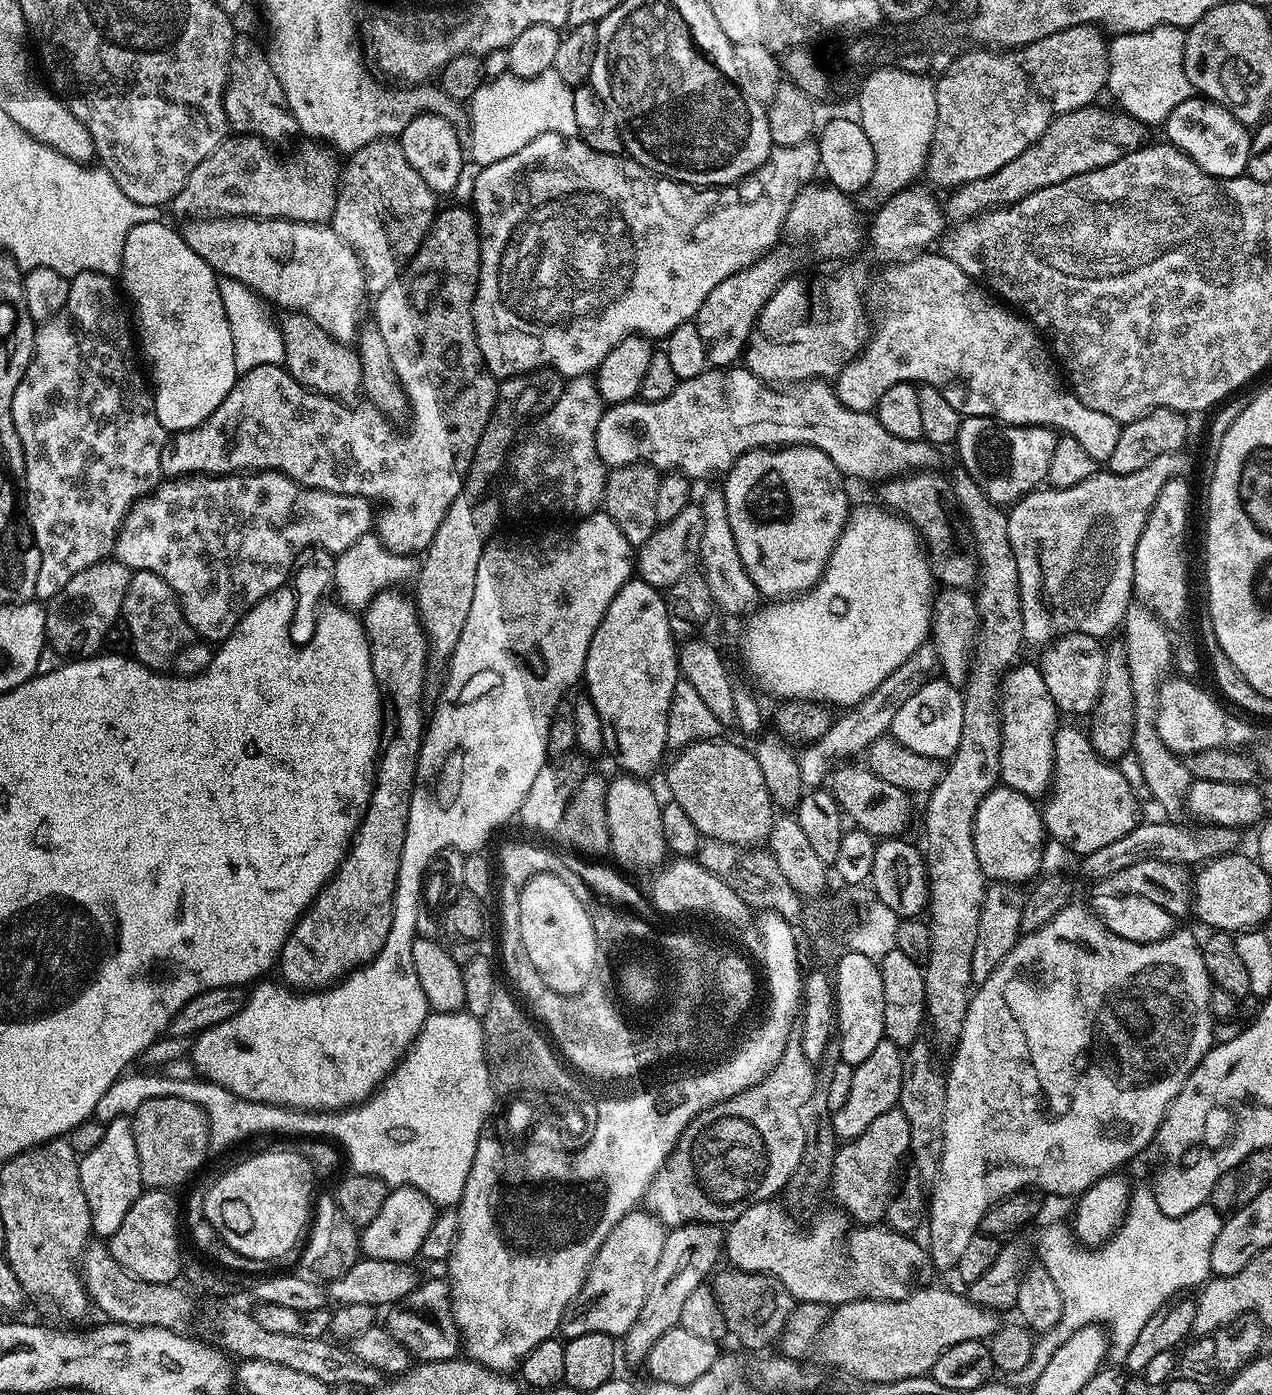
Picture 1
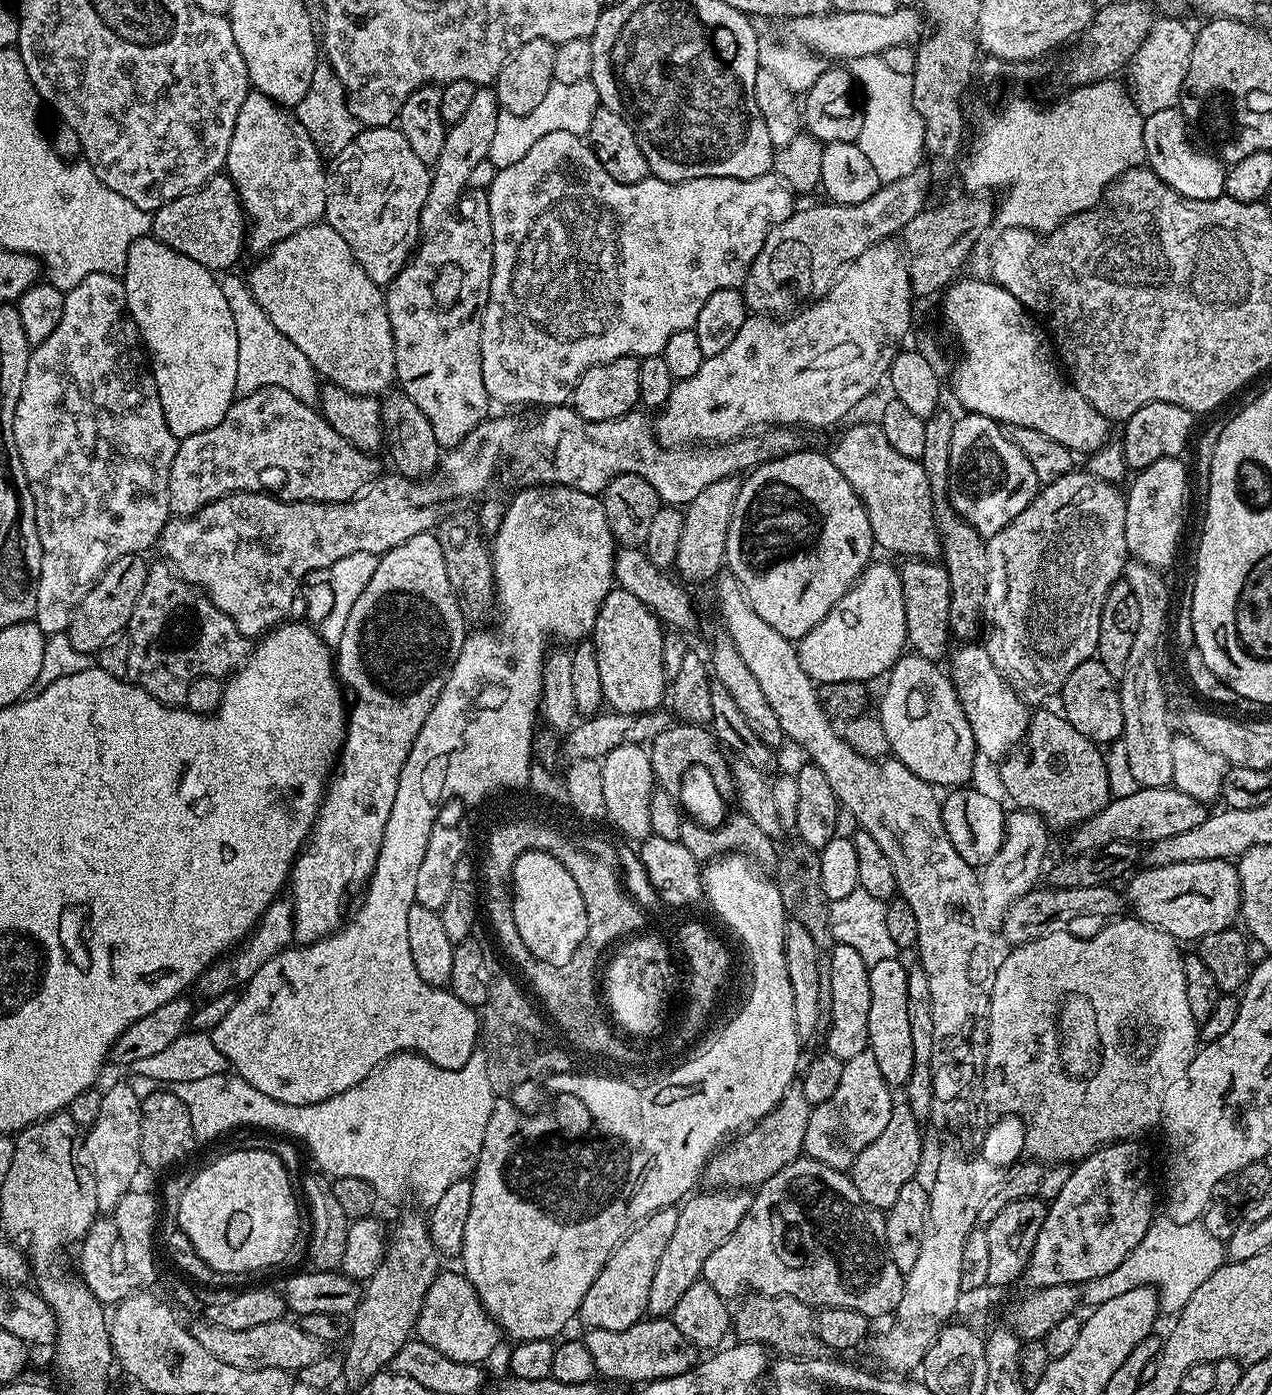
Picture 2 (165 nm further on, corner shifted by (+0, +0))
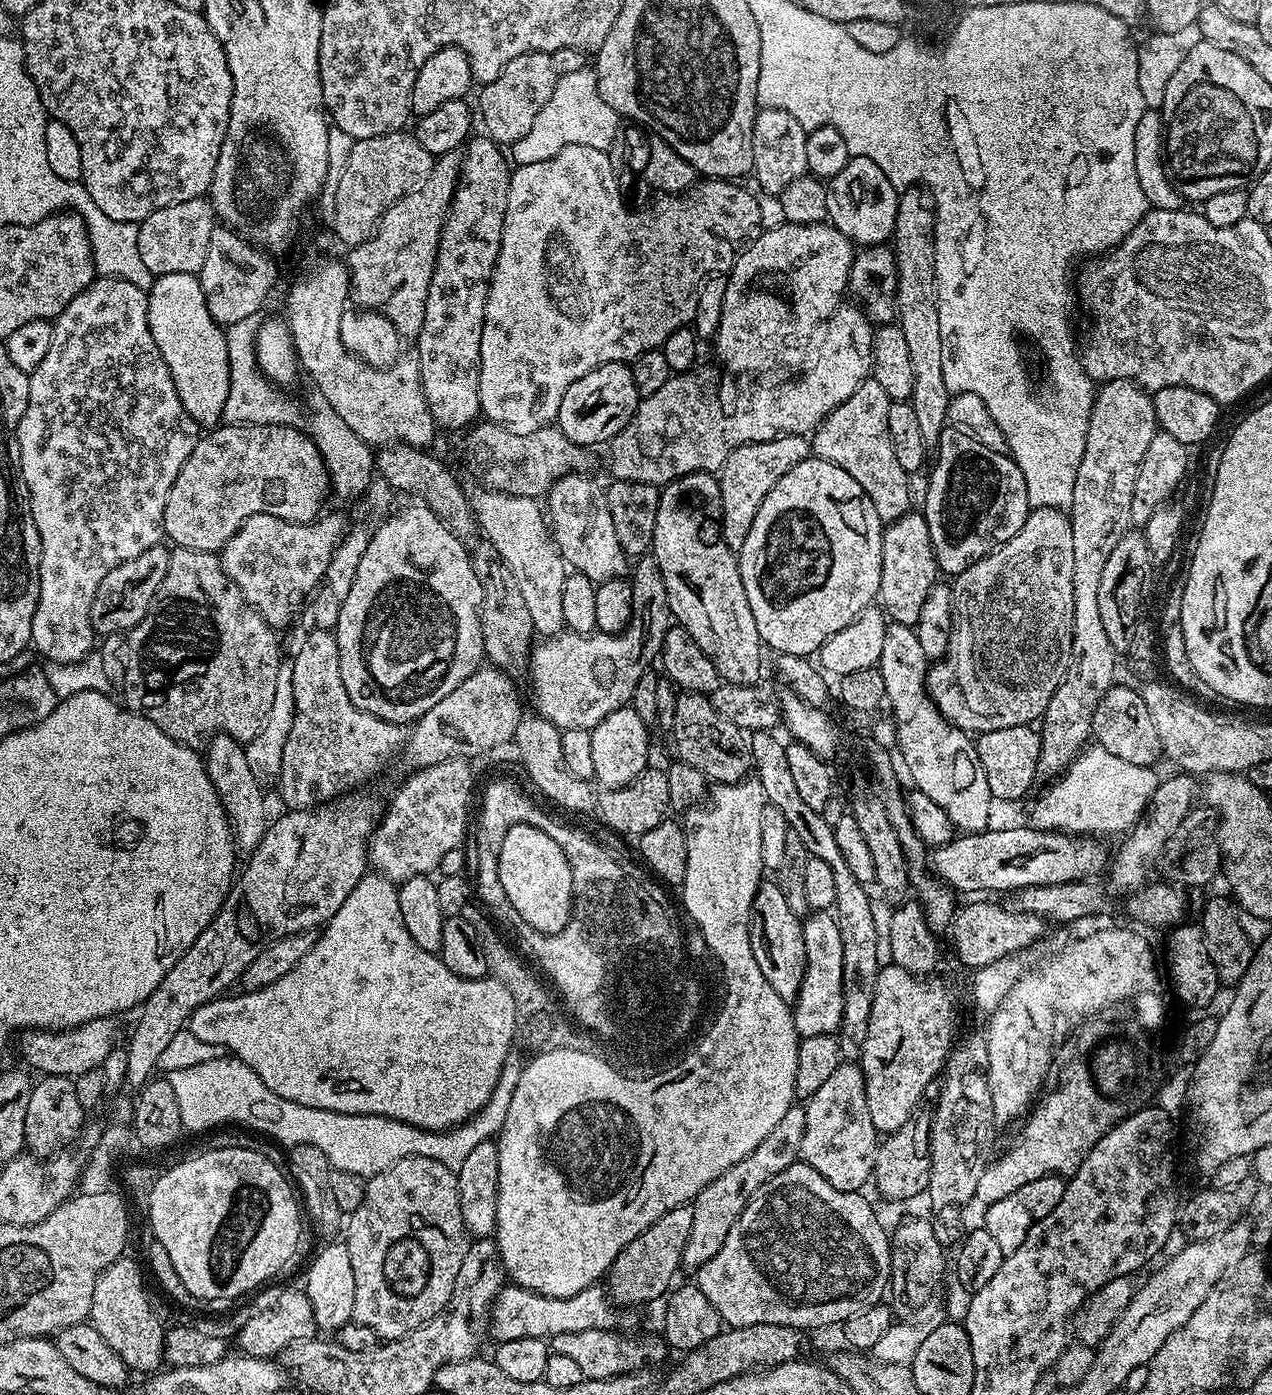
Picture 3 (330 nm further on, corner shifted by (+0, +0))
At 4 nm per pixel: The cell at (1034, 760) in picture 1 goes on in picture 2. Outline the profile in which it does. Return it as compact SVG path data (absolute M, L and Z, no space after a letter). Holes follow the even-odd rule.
M976 642L957 643L947 657L946 668L950 673L952 688L956 691L958 702L966 714L966 722L972 724L977 753L983 759L985 756L993 762L1003 760L1024 739L1030 719L1029 705L1018 698L1017 693L997 672L988 656L987 647L980 645L979 648Z

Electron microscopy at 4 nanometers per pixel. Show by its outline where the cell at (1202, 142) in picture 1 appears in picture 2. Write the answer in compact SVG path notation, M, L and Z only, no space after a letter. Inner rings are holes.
M1179 107L1160 110L1144 117L1144 155L1147 167L1162 182L1166 182L1179 196L1191 200L1216 200L1225 195L1225 161L1211 151L1203 152L1192 145L1188 137L1189 121Z

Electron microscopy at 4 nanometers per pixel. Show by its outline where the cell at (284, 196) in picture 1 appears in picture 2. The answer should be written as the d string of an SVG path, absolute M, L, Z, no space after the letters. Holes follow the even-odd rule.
M217 174L196 191L174 198L156 209L151 235L170 246L170 250L194 258L194 262L206 266L214 274L231 269L231 264L240 256L240 248L242 252L246 244L246 217L232 179L226 174Z

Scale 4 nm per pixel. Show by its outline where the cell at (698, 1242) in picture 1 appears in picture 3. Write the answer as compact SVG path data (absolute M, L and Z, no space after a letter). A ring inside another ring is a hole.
M793 1106L786 1110L786 1118L758 1142L756 1149L738 1163L731 1164L718 1178L714 1178L699 1192L690 1207L694 1214L694 1222L690 1225L690 1238L686 1238L686 1250L682 1250L682 1268L686 1273L695 1274L700 1267L718 1250L722 1250L722 1242L726 1242L726 1234L730 1234L730 1226L738 1222L742 1210L750 1202L750 1198L774 1174L786 1170L786 1166L797 1163L800 1154L800 1142L804 1133L806 1114L803 1107Z

